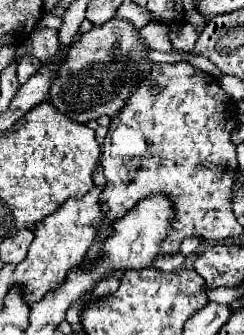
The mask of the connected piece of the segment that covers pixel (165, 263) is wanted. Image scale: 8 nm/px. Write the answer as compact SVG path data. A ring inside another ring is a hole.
M180 253L176 255L175 254L167 254L160 255L160 257L157 257L154 260L154 263L152 264L152 267L160 270L160 271L166 271L166 272L172 272L178 268L178 265L180 266L180 261L184 261L184 256Z

